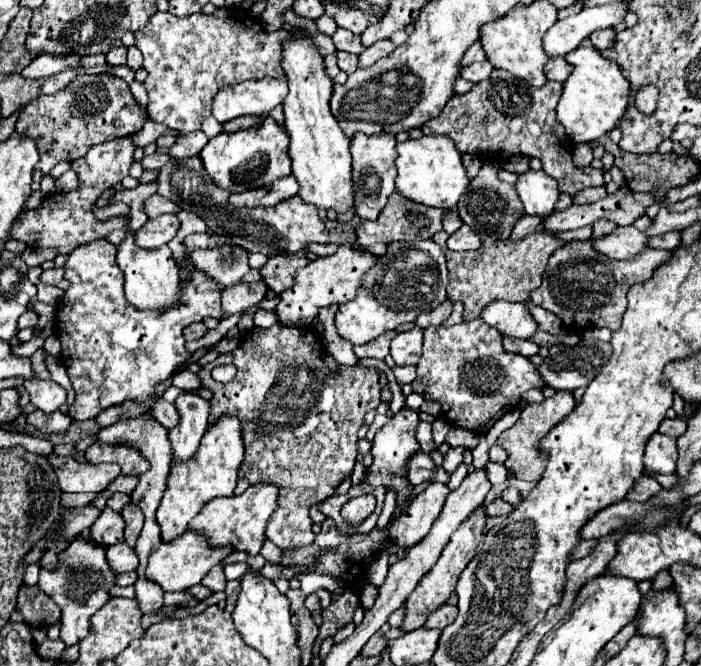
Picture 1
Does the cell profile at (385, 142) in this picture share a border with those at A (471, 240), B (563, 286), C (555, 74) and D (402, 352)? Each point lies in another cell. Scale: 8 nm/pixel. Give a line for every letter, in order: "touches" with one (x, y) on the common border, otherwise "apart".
A: apart
B: apart
C: apart
D: apart

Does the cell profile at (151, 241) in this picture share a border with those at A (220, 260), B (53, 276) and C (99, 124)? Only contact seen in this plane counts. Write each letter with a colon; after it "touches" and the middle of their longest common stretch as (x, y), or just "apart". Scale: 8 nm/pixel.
A: apart
B: apart
C: apart

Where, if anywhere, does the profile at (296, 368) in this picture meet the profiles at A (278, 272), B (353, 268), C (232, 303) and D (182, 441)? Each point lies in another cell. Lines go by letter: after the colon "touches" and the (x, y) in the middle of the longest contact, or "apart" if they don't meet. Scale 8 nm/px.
A: apart
B: touches (293, 325)
C: apart
D: touches (209, 412)

